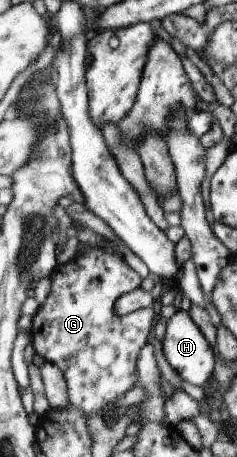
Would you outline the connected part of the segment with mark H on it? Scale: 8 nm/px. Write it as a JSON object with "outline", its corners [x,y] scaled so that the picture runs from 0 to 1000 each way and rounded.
{"outline":[[[751,676],[738,687],[700,702],[700,724],[684,744],[688,777],[709,794],[751,812],[785,836],[848,845],[869,842],[907,818],[916,792],[911,761],[895,759],[873,735],[835,716],[797,683]]]}

